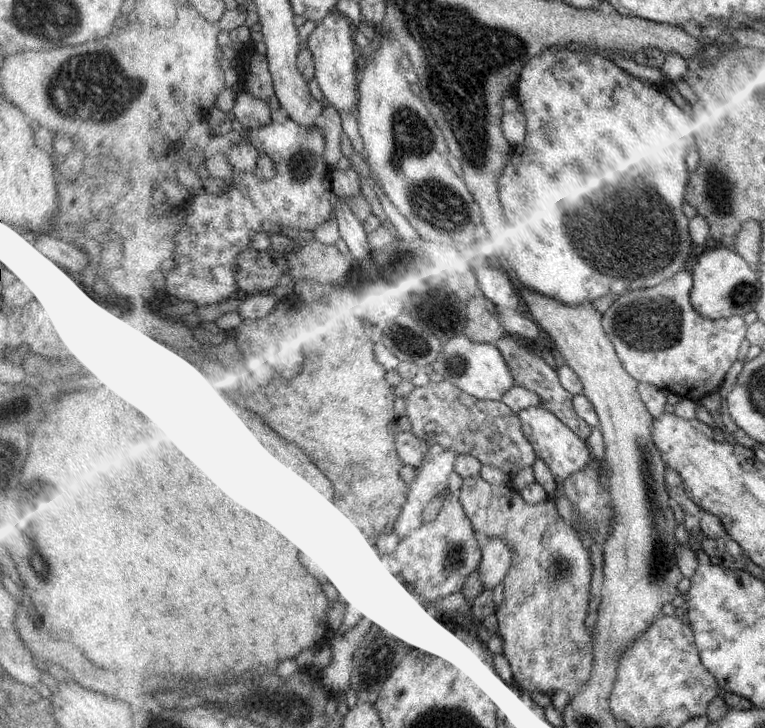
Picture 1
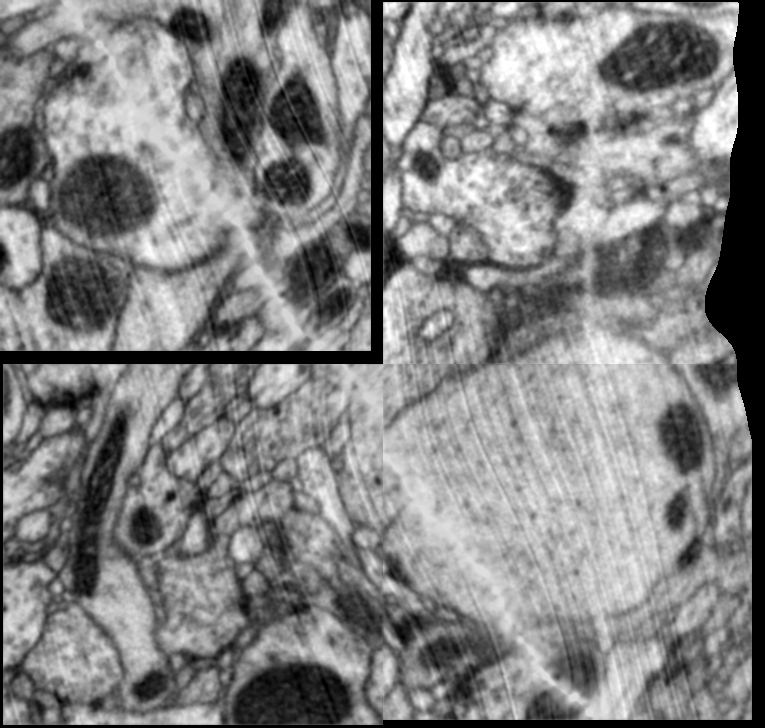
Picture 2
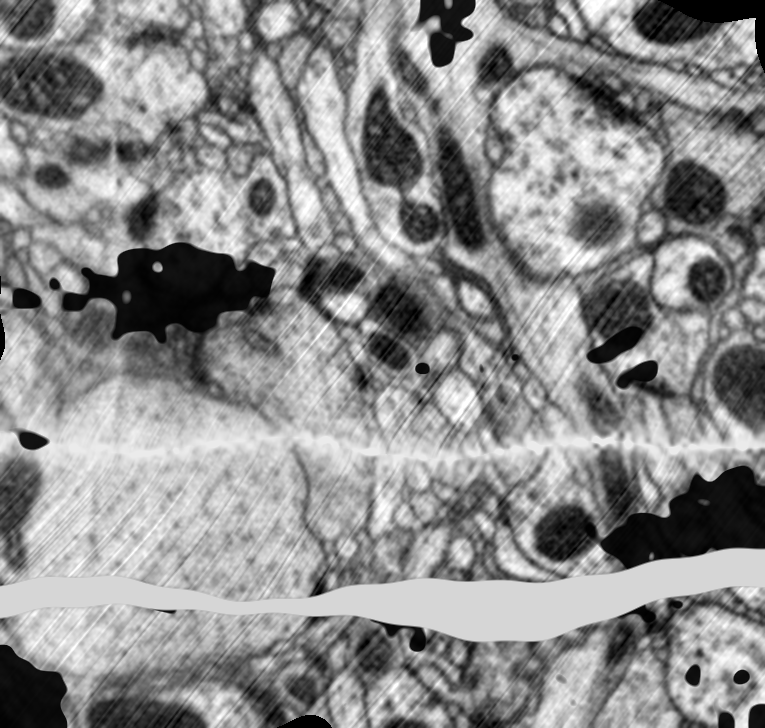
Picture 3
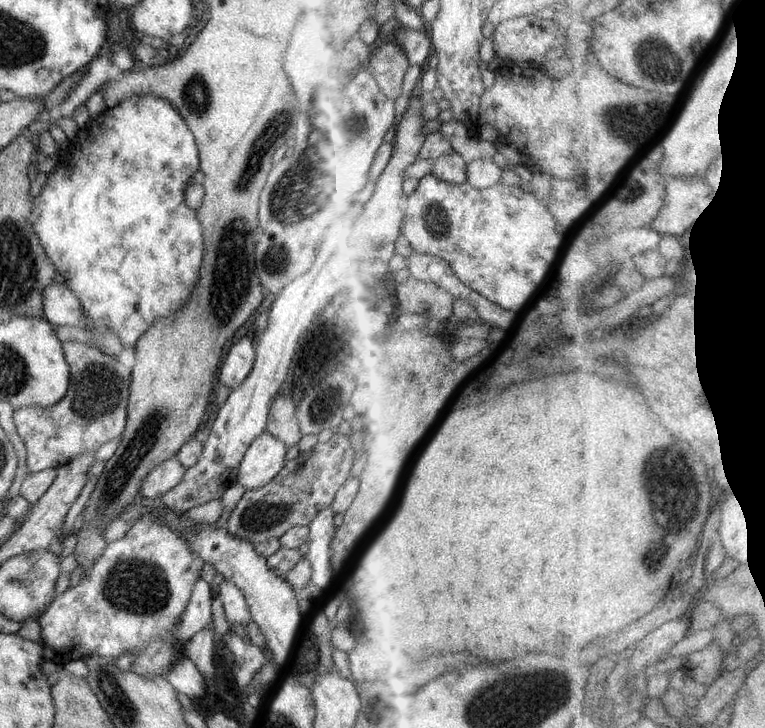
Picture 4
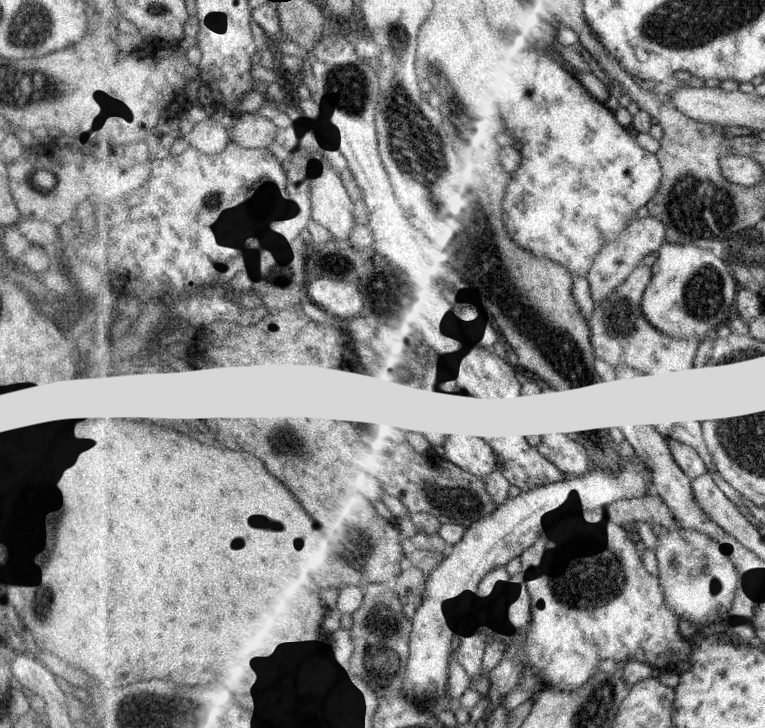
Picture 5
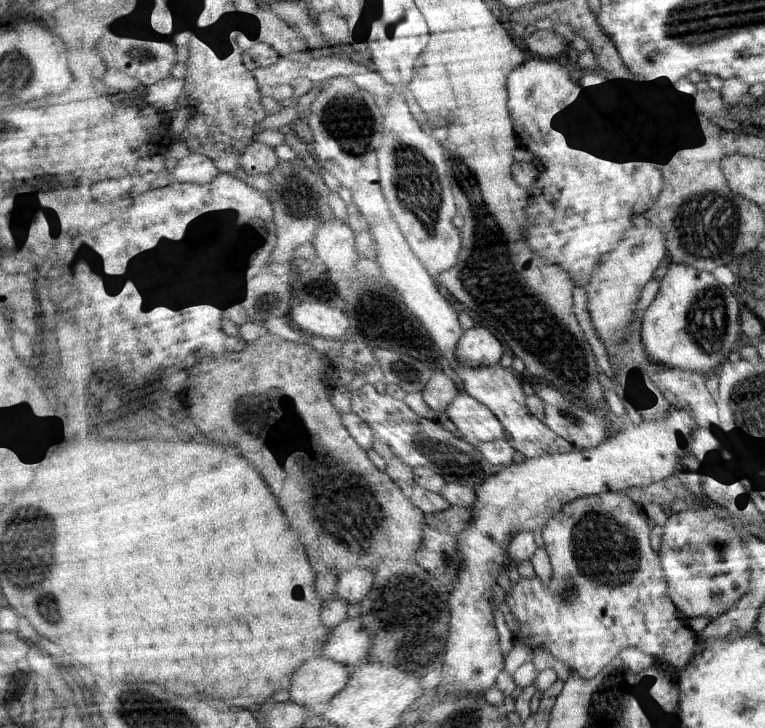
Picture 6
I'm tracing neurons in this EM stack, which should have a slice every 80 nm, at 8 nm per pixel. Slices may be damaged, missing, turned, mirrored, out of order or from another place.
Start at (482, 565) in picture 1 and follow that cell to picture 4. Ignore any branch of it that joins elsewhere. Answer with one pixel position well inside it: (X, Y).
(237, 609)

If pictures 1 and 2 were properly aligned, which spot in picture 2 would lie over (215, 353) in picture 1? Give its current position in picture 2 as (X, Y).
(516, 322)

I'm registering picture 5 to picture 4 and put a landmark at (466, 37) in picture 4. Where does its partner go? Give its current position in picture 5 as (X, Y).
(216, 5)

